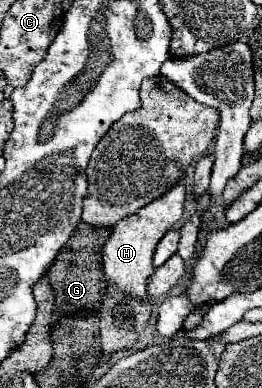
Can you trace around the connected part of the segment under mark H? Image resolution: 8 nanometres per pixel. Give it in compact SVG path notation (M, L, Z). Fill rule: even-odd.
M182 177L174 187L170 187L170 191L166 191L166 195L160 195L158 201L148 203L146 207L138 209L136 215L128 215L112 227L112 235L104 243L104 275L108 281L114 281L118 287L126 289L134 297L140 299L148 297L146 281L154 273L152 267L154 249L158 241L166 235L166 231L170 231L170 227L174 227L180 221L184 193L186 193L186 183Z

